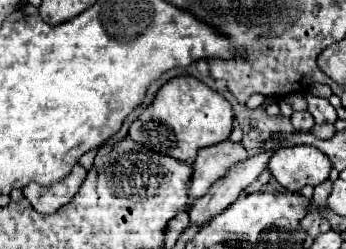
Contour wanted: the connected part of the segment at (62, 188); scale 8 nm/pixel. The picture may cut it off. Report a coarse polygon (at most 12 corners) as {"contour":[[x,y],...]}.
{"contour":[[77,163],[65,179],[23,195],[39,213],[55,213],[73,199],[87,171]]}

